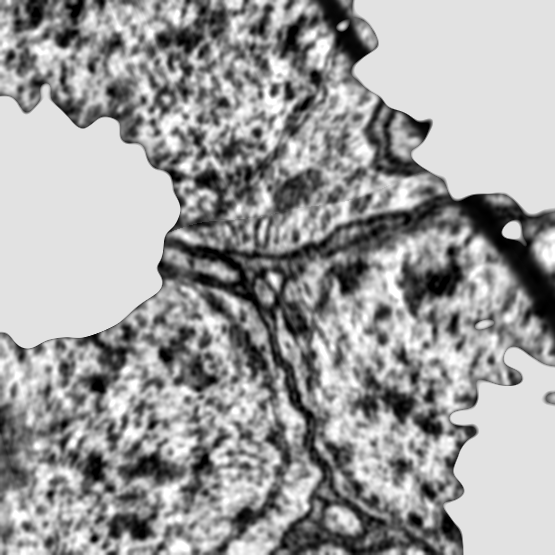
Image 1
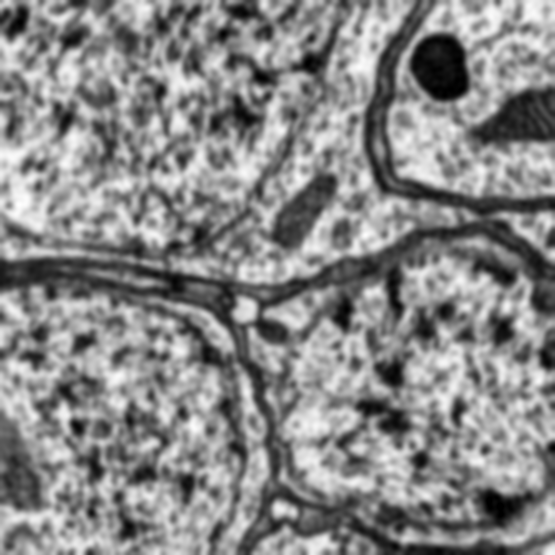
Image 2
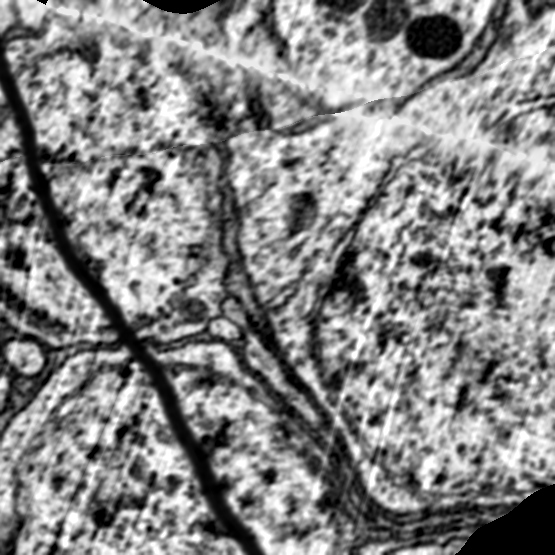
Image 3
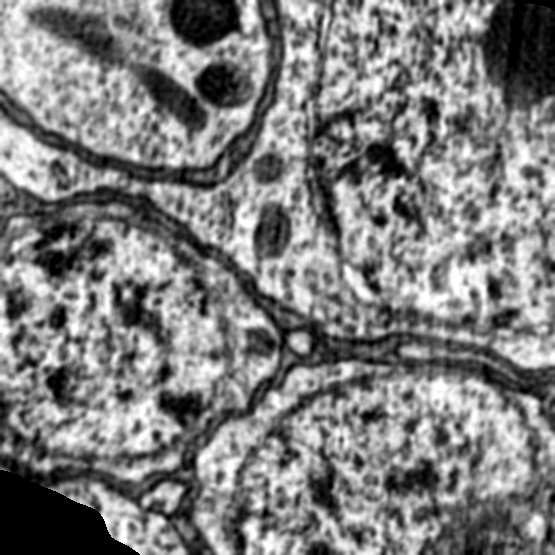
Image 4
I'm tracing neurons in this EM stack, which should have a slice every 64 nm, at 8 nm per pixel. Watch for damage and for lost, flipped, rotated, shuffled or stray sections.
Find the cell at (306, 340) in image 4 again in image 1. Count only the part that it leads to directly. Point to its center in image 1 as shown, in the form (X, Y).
(275, 281)

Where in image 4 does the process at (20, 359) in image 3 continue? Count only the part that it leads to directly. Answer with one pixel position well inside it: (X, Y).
(163, 498)

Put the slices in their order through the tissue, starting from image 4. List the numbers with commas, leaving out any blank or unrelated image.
4, 2, 1, 3

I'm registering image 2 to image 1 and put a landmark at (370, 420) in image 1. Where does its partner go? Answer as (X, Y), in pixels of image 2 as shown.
(330, 418)

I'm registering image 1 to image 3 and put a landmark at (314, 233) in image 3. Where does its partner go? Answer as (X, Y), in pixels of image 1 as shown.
(275, 188)

